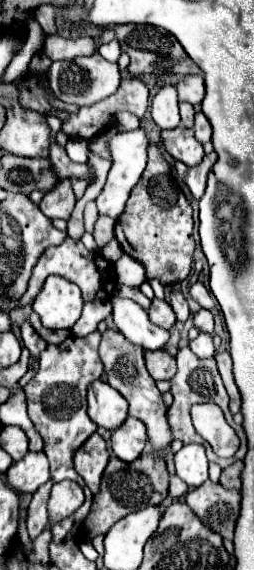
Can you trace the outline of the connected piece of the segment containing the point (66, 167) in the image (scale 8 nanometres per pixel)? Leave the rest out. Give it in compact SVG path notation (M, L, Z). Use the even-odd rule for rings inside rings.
M51 143L49 159L51 159L51 163L53 163L55 173L57 173L61 179L63 179L63 177L71 177L71 175L77 175L77 177L87 175L89 181L93 183L93 175L91 175L91 171L89 171L89 167L87 167L85 163L75 163L75 161L71 161L69 155L67 155L67 151L65 151L65 147L61 147L61 145L57 145L57 143Z

